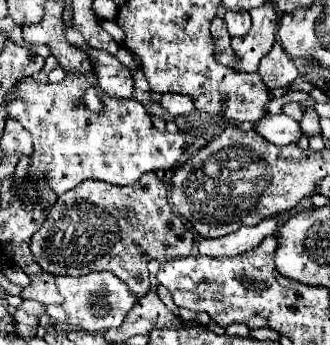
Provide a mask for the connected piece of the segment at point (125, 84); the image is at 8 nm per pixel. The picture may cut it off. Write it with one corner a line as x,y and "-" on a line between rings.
87,48
85,50
89,62
95,68
99,88
111,96
119,98
131,98
133,96
133,80
129,76
129,68
123,66
115,56
109,52

